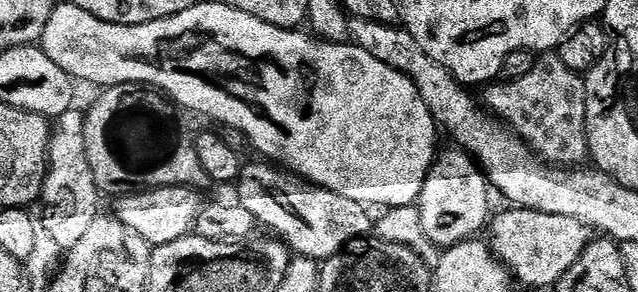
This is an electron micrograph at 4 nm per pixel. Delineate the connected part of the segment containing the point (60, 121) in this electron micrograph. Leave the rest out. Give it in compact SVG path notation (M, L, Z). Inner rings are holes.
M72 108L56 117L52 125L52 135L47 149L48 168L44 173L40 190L40 203L43 204L42 229L52 235L62 250L69 250L78 239L89 230L93 218L99 215L99 195L101 189L93 177L92 167L85 150L84 122L86 113Z

